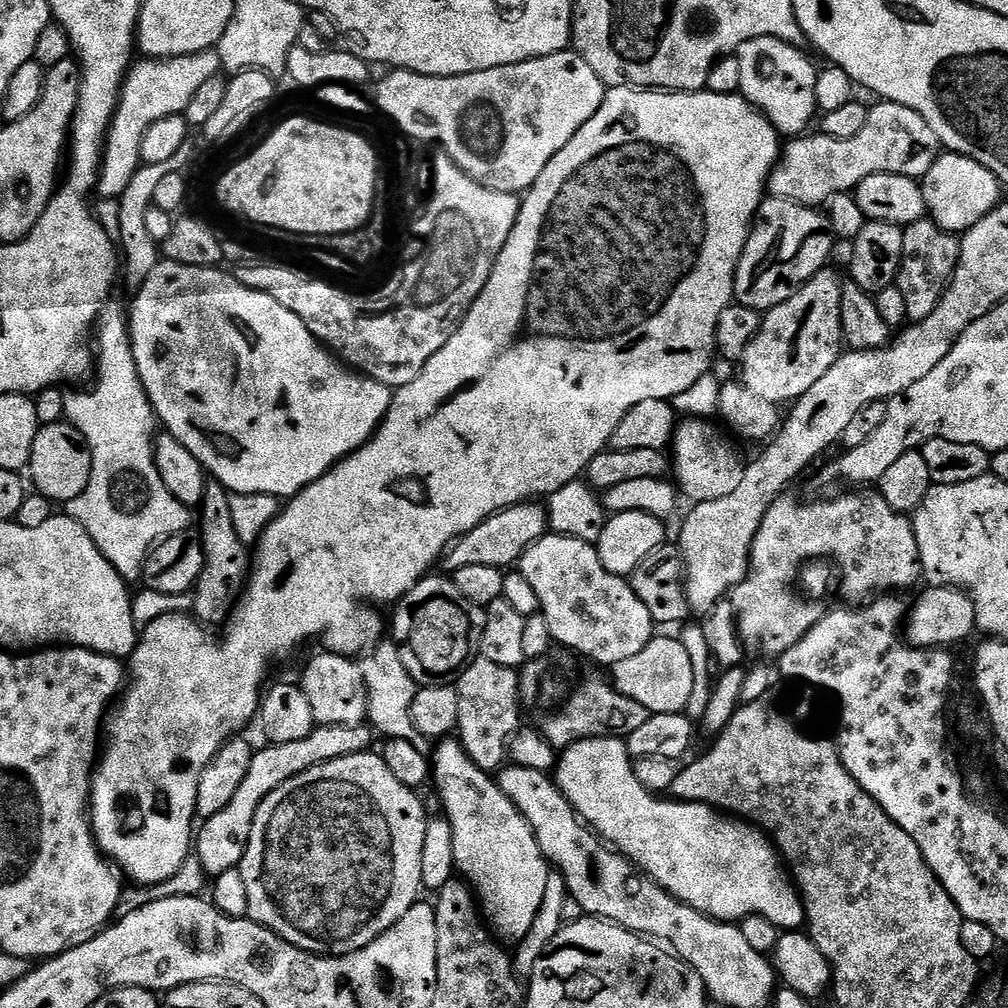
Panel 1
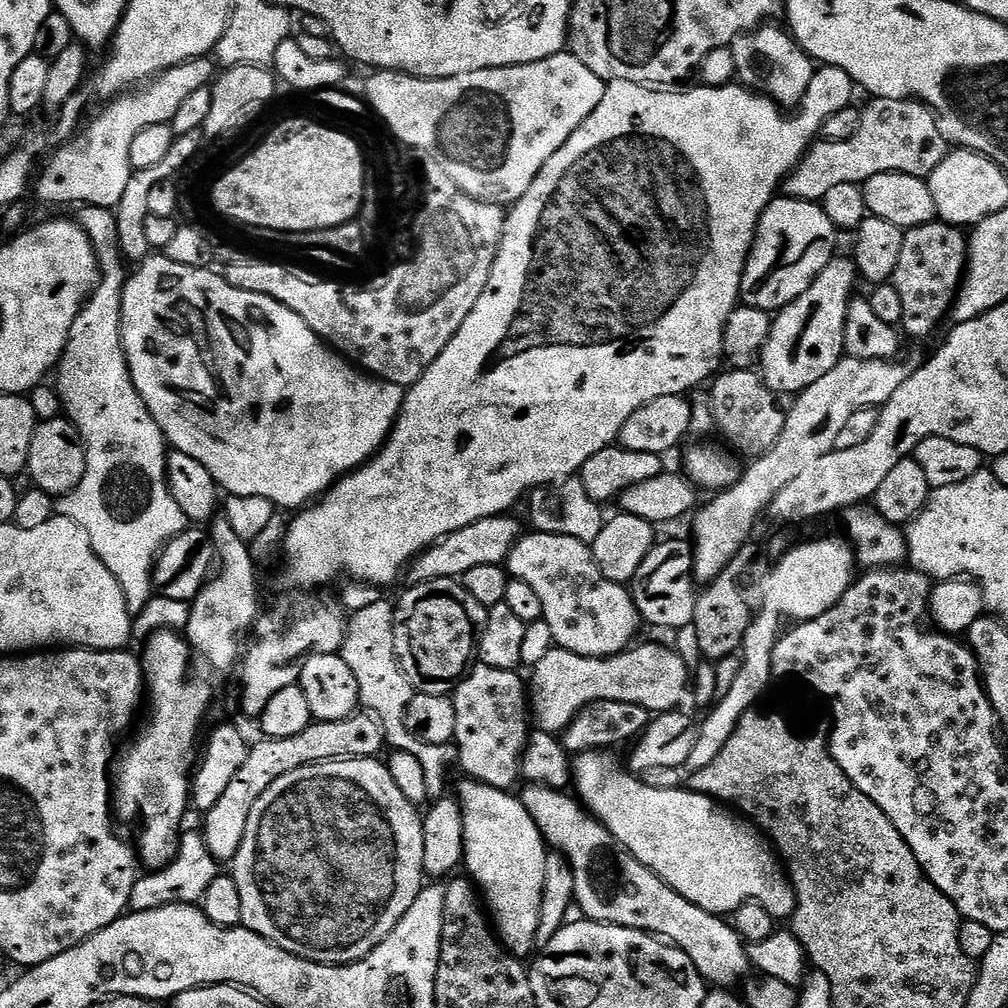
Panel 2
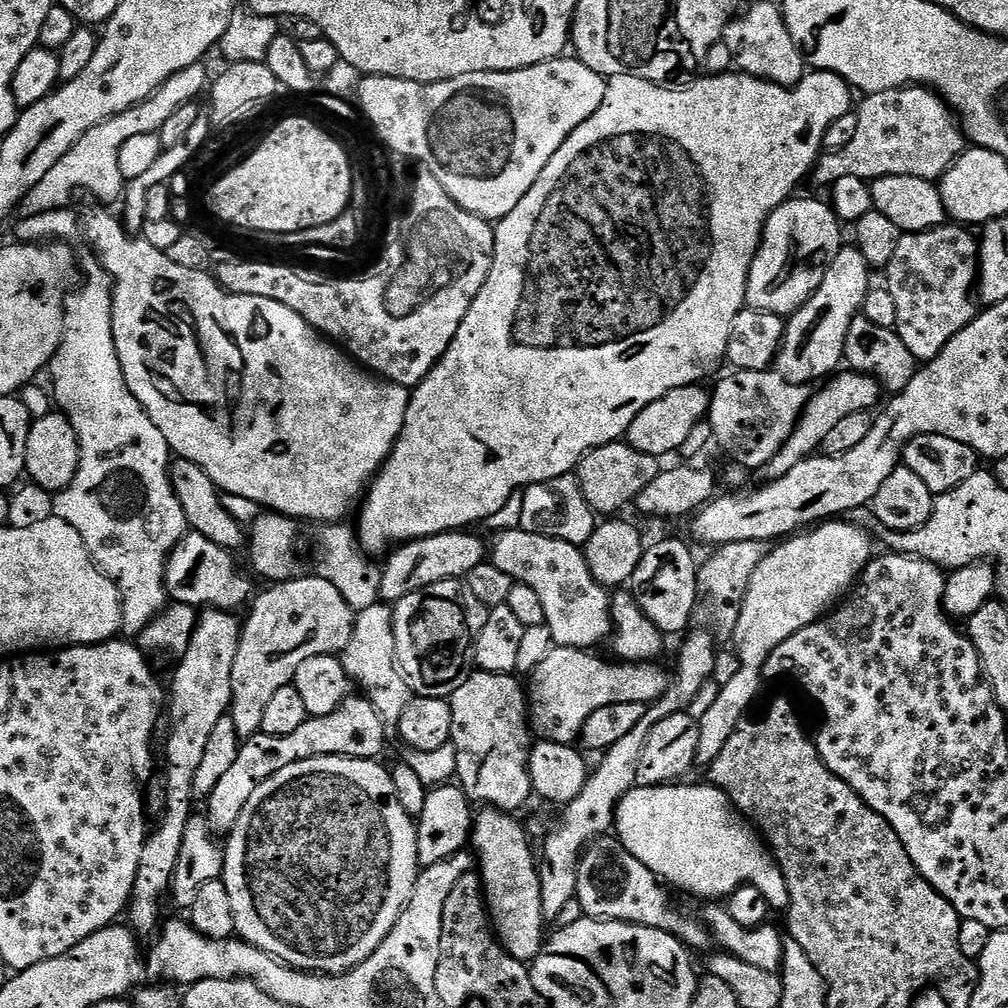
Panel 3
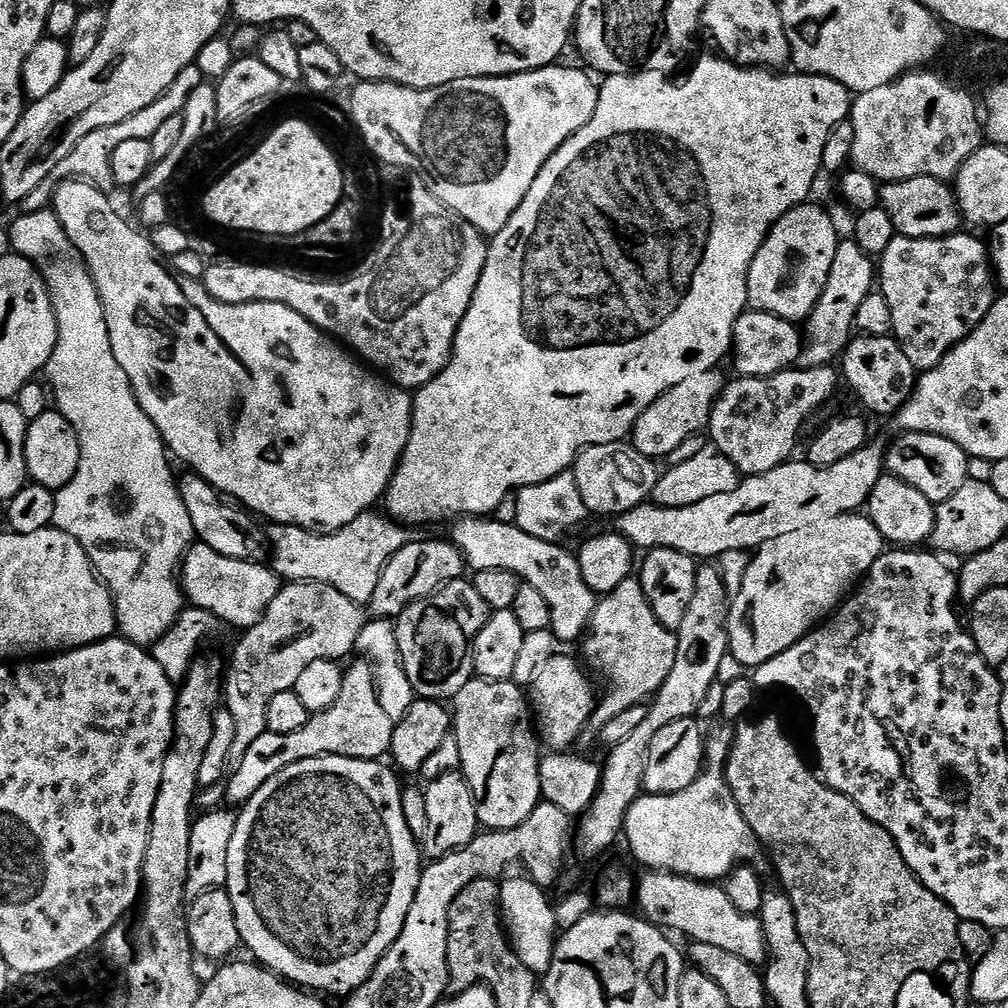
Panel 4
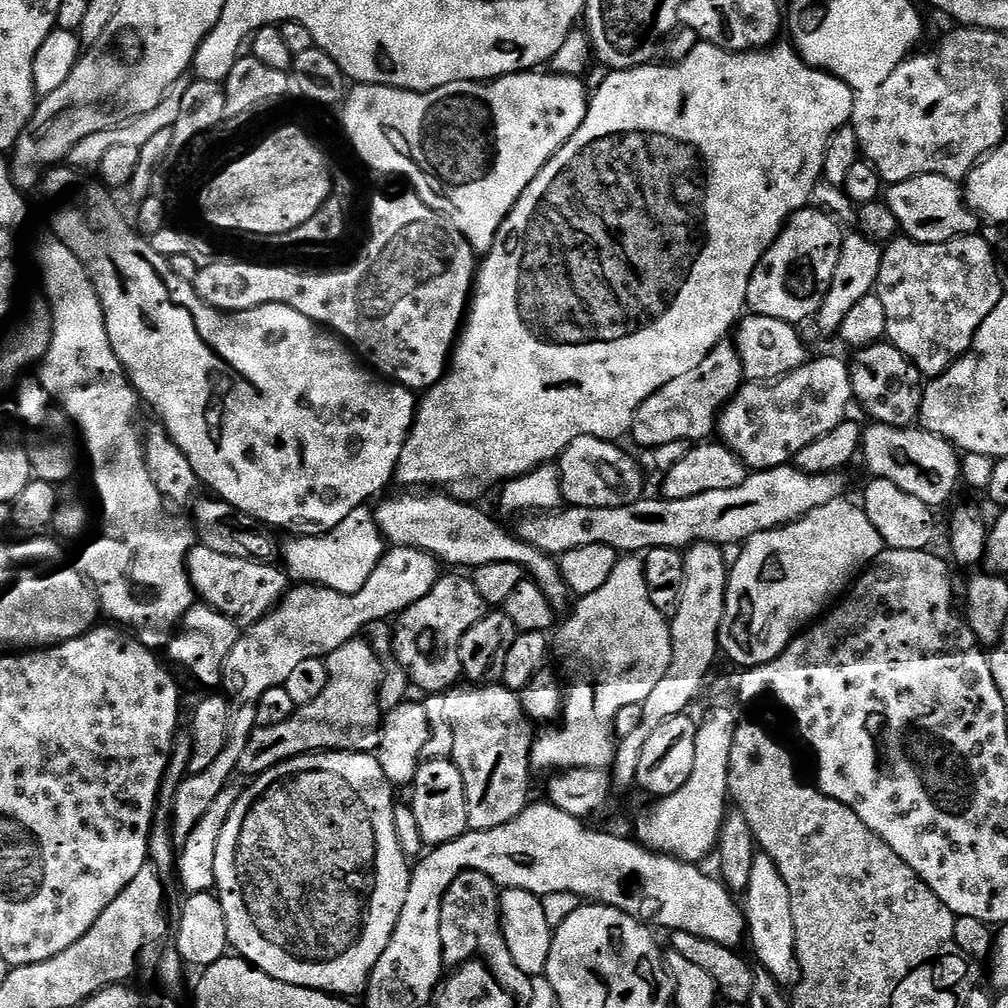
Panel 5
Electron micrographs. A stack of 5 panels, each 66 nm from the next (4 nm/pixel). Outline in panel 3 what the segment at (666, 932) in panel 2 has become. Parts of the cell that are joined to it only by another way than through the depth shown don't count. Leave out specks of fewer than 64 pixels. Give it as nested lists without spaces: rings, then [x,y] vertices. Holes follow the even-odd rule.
[[[615,835],[599,837],[580,860],[580,885],[576,891],[576,899],[582,902],[585,917],[594,920],[620,920],[623,924],[641,924],[654,930],[671,932],[692,950],[706,947],[708,940],[710,944],[710,933],[707,927],[699,919],[696,921],[683,916],[672,905],[671,898],[664,891],[666,891],[665,885],[642,862],[638,862],[638,858],[634,858],[634,854],[630,854],[630,850],[626,850]]]

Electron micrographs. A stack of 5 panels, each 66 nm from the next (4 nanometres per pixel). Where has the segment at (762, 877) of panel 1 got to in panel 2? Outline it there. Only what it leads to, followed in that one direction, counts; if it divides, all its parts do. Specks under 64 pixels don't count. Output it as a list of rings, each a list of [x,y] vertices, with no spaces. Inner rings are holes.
[[[608,750],[579,753],[574,760],[574,792],[582,801],[585,809],[587,809],[591,815],[595,816],[601,824],[604,824],[606,830],[610,830],[612,837],[614,837],[627,852],[634,854],[634,858],[638,858],[638,862],[642,862],[642,866],[651,868],[654,874],[658,874],[658,878],[662,878],[662,882],[666,882],[666,886],[670,886],[678,894],[682,894],[682,898],[686,898],[686,902],[694,902],[694,906],[702,906],[702,910],[713,912],[716,916],[727,917],[729,914],[737,912],[743,904],[749,902],[761,904],[778,922],[787,921],[794,914],[794,910],[796,909],[796,892],[792,889],[792,881],[789,880],[787,871],[782,870],[781,865],[778,863],[777,853],[774,851],[773,845],[770,843],[768,837],[765,836],[755,824],[749,822],[747,819],[741,818],[735,811],[729,810],[725,805],[712,800],[708,796],[693,792],[687,787],[655,788],[652,784],[643,784],[643,782],[640,781],[643,779],[641,779],[639,775],[633,774],[625,765],[624,769],[612,755],[613,753]]]

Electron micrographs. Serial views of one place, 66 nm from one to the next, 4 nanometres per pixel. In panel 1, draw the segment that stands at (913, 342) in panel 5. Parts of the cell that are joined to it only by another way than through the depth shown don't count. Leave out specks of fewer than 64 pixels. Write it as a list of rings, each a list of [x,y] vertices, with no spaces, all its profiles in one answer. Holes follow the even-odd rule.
[[[931,218],[919,220],[904,228],[902,262],[894,287],[902,290],[909,321],[925,320],[934,314],[948,283],[952,281],[952,275],[956,273],[960,261],[960,241],[959,235],[939,228]]]

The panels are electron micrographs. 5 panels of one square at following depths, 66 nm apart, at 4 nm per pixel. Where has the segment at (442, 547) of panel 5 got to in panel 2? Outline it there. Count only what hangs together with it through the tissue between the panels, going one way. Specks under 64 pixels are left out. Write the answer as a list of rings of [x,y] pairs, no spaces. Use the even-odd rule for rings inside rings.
[[[535,530],[521,535],[506,561],[513,580],[526,582],[542,602],[546,626],[550,626],[553,645],[586,656],[614,656],[632,648],[636,631],[642,628],[640,612],[625,585],[602,574],[591,547],[576,537]]]

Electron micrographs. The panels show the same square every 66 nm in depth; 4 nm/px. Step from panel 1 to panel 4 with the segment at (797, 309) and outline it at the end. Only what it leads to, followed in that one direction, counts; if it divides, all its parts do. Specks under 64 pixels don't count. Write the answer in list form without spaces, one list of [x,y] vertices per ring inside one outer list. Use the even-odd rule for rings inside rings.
[[[854,238],[841,239],[838,250],[834,254],[834,266],[830,266],[830,278],[826,282],[826,286],[822,290],[822,294],[818,298],[818,302],[814,306],[814,310],[802,328],[802,364],[806,368],[822,368],[833,363],[832,359],[839,357],[844,349],[848,347],[848,341],[854,335],[856,328],[856,315],[858,314],[858,306],[862,306],[862,302],[874,290],[874,285],[878,280],[878,268],[874,263],[873,257],[868,252],[858,246],[858,242]]]

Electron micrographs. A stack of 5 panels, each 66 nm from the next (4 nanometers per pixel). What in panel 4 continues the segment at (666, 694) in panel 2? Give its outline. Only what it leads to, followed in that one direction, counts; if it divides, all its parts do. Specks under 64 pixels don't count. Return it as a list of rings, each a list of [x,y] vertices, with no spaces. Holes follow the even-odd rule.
[[[557,652],[542,666],[529,685],[529,707],[534,727],[537,737],[547,749],[566,750],[573,747],[582,726],[593,715],[596,693],[594,694],[590,680],[584,674],[585,669],[582,666],[581,668],[572,657]]]

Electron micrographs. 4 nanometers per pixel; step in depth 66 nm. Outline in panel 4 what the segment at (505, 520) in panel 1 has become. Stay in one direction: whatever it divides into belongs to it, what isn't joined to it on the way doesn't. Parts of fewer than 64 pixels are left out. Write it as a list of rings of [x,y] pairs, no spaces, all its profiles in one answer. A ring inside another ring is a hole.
[[[451,539],[415,540],[404,544],[402,550],[395,552],[382,570],[378,590],[374,590],[374,598],[370,605],[373,617],[395,618],[402,610],[406,610],[406,606],[410,606],[410,602],[429,596],[444,584],[449,584],[451,580],[461,579],[465,575],[464,557]]]

